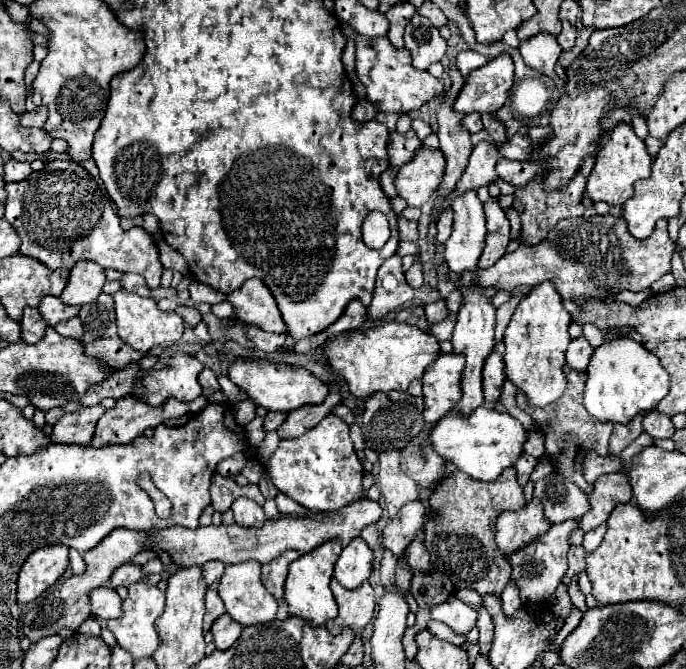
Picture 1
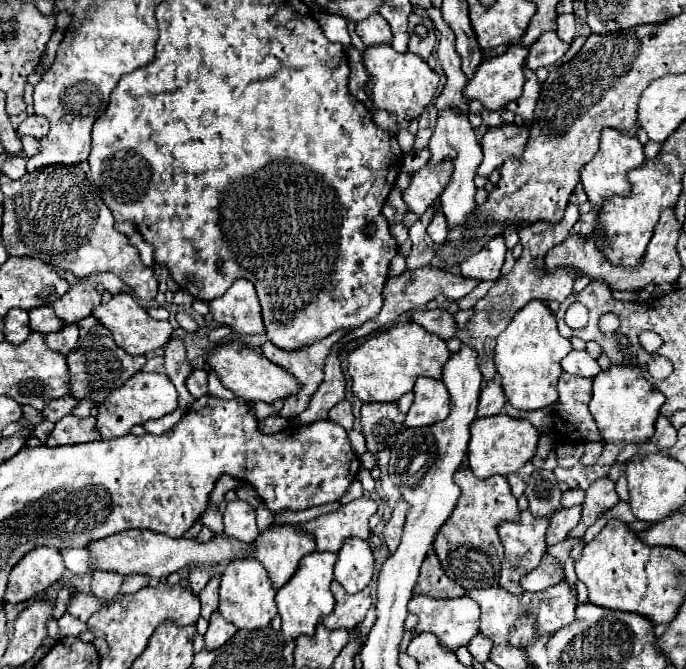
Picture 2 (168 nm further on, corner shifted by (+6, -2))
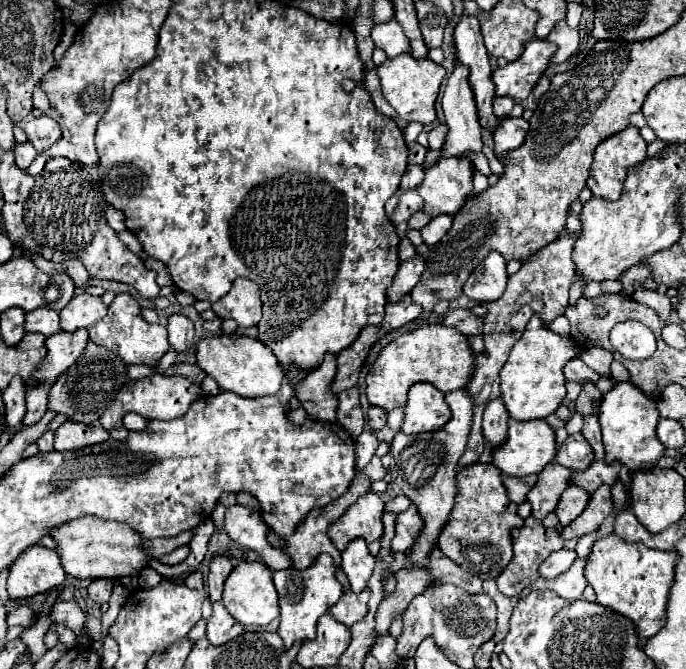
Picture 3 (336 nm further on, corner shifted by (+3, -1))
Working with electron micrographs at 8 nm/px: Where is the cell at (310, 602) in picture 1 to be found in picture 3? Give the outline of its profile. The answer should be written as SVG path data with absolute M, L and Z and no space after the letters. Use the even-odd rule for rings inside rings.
M320 554L304 572L298 572L294 578L298 578L302 584L292 582L290 570L278 570L274 572L274 586L280 596L280 628L278 634L284 640L284 646L290 648L296 640L312 640L316 636L316 622L322 614L328 612L330 606L334 606L340 600L342 586L334 578L338 566L334 564L332 556Z

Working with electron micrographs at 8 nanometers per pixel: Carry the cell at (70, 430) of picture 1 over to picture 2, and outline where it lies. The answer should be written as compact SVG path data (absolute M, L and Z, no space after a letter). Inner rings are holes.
M67 415L55 423L55 427L47 439L47 445L49 447L63 447L63 445L89 443L89 441L97 441L97 439L101 439L101 435L97 433L95 417L89 415L85 419L79 419L79 417Z

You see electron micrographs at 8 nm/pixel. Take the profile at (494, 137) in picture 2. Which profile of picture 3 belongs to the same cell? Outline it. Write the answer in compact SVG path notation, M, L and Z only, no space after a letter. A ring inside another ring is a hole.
M502 118L494 130L494 154L498 160L504 160L508 152L524 144L528 134L528 122L524 118Z

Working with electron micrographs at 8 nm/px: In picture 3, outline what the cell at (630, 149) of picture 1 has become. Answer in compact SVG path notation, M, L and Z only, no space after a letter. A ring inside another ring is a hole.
M628 126L626 130L612 134L598 144L598 148L594 150L594 160L592 160L590 176L588 176L586 184L588 184L588 188L592 190L594 196L600 196L600 198L606 198L606 200L616 200L622 192L628 166L636 166L644 158L646 158L646 142L642 140L638 128Z

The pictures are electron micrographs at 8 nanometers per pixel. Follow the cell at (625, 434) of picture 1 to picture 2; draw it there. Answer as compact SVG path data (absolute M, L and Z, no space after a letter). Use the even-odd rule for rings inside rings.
M625 443L613 446L611 447L612 449L607 449L607 453L603 452L601 461L597 461L597 463L591 465L591 467L577 463L575 467L569 467L569 469L557 467L553 473L555 473L555 477L557 477L559 481L567 481L571 489L583 489L583 491L585 491L593 481L597 481L597 479L601 479L601 477L607 475L609 467L615 463L615 457L620 453L617 451L619 451L619 449L621 450L624 445Z

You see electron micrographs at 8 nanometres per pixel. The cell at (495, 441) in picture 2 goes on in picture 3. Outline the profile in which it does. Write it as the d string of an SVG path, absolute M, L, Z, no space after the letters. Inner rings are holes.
M508 420L508 436L500 446L492 448L492 464L508 476L528 476L538 474L546 464L552 462L556 454L556 436L546 420Z

